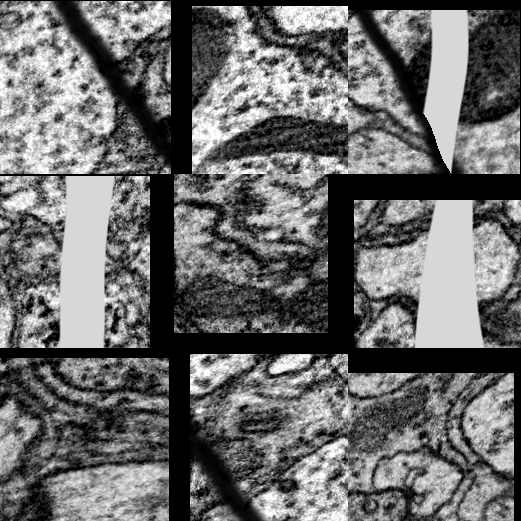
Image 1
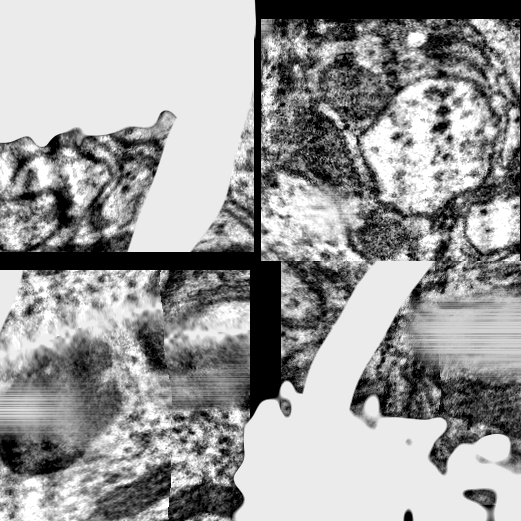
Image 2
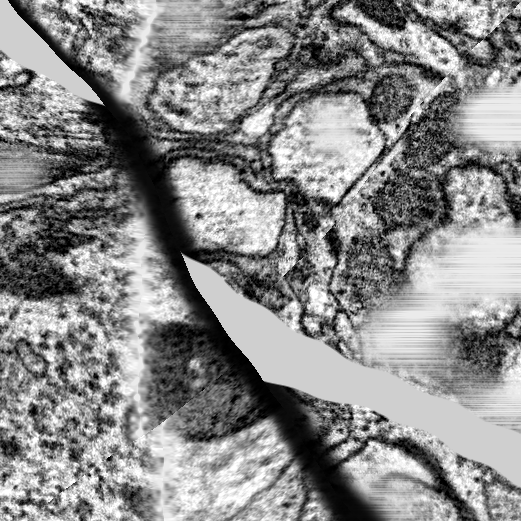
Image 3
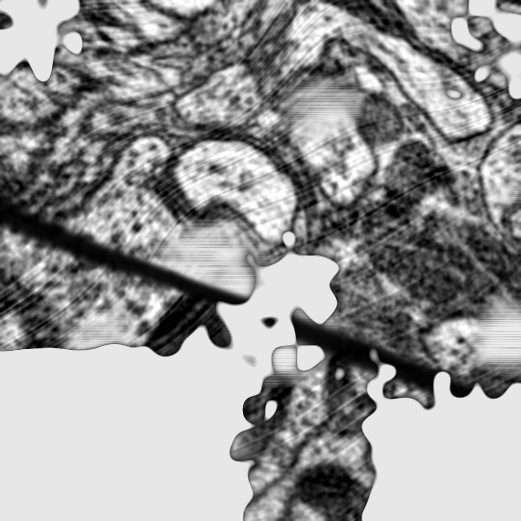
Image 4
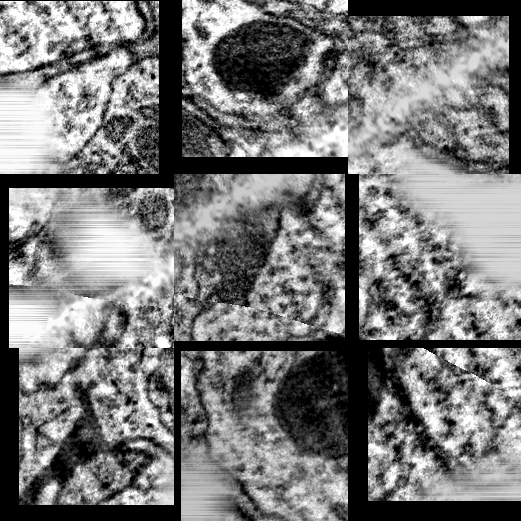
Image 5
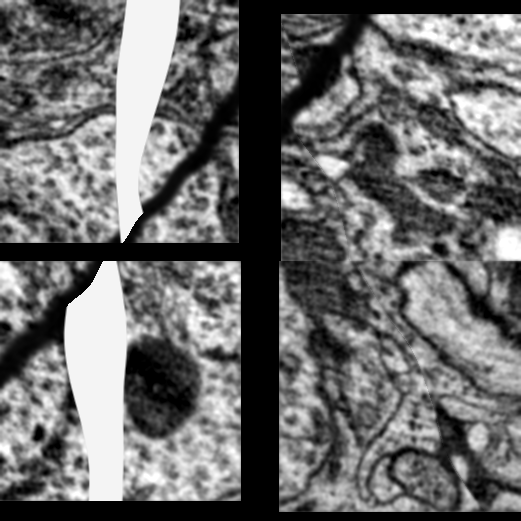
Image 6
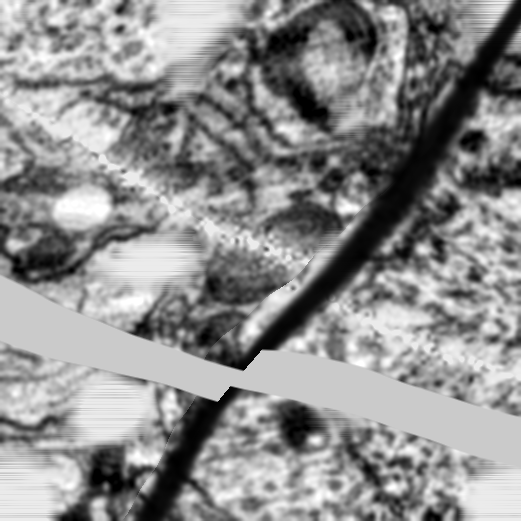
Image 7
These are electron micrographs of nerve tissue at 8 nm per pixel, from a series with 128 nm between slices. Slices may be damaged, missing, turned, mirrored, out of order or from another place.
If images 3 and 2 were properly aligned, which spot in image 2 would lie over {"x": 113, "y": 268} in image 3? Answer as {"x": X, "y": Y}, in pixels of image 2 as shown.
{"x": 170, "y": 292}

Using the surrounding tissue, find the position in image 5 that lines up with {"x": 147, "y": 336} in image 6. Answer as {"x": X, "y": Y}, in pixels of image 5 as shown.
{"x": 338, "y": 365}

